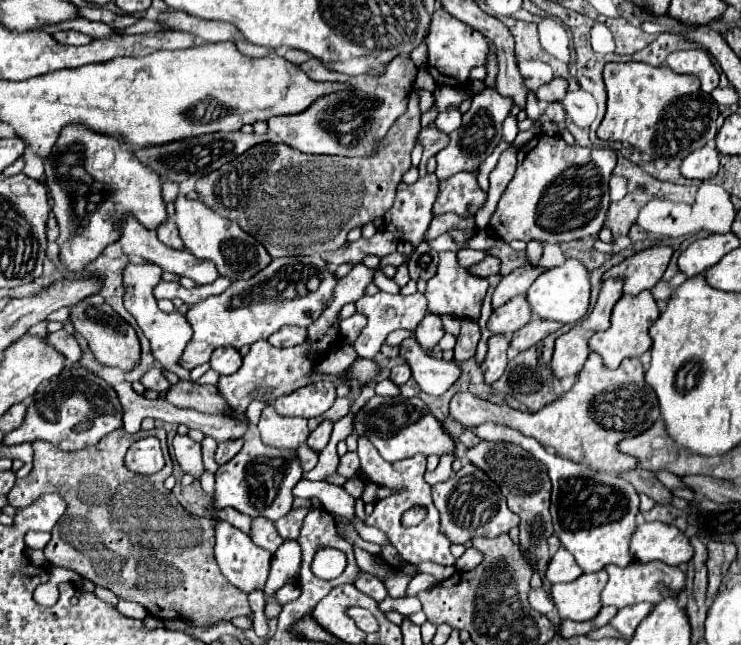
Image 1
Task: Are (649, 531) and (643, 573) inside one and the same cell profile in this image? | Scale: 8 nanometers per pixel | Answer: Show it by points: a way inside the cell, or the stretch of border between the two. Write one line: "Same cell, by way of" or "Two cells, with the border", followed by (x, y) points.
Two cells, with the border (633, 561), (645, 563), (660, 561), (664, 564), (669, 564), (670, 566), (684, 566)

